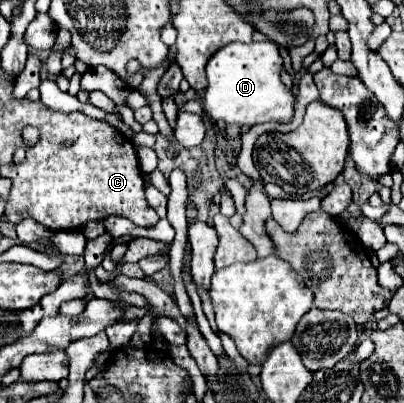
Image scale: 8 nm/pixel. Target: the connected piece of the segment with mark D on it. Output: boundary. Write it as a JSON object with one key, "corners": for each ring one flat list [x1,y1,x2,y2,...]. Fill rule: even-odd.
{"corners":[[229,43,219,49,207,63,207,89,203,109,217,125,247,125,253,127,265,121,289,123,293,117,293,93,281,83,279,69,283,59,275,43]]}

